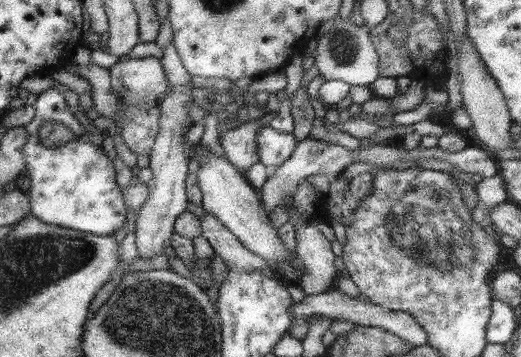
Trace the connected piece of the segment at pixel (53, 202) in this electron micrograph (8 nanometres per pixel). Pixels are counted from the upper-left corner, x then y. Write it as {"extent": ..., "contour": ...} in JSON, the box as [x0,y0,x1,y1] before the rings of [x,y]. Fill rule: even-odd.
{"extent":[20,89,125,235],"contour":[[[47,89],[39,95],[32,106],[34,117],[24,126],[25,142],[20,150],[25,173],[29,179],[30,215],[48,225],[55,225],[75,232],[91,235],[112,235],[124,223],[125,204],[121,190],[115,184],[115,172],[111,153],[104,144],[97,144],[85,135],[84,129],[69,111],[64,97],[57,89]],[[45,121],[63,123],[77,137],[63,147],[47,149],[37,139],[37,129]]]}

